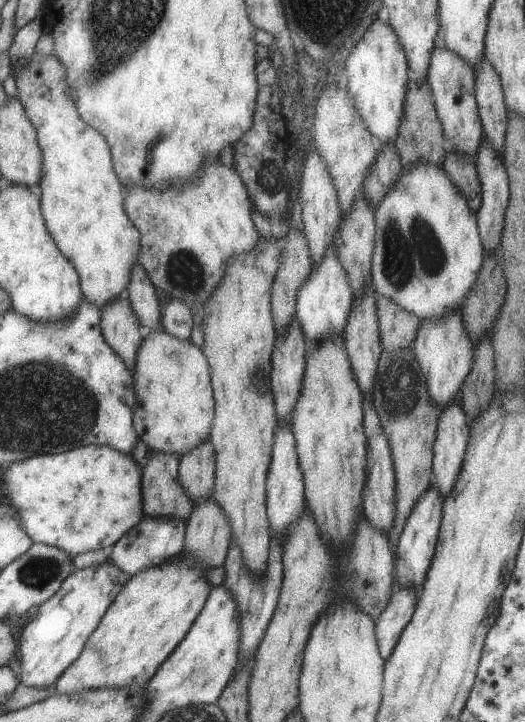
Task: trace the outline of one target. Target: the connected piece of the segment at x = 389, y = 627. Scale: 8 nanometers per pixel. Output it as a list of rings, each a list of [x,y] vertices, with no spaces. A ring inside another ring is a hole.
[[[397,586],[393,589],[387,606],[374,620],[375,640],[381,658],[385,661],[397,644],[399,635],[405,625],[411,620],[416,598],[416,589],[413,586]]]

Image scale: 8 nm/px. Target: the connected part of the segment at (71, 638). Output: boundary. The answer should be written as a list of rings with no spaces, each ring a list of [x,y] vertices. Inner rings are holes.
[[[107,557],[104,562],[97,566],[75,569],[69,576],[66,576],[57,592],[54,592],[49,600],[38,606],[35,618],[27,619],[21,626],[19,648],[17,648],[19,650],[18,662],[21,668],[18,680],[21,684],[25,684],[29,688],[52,686],[55,679],[79,656],[89,634],[93,632],[94,628],[97,628],[97,624],[105,614],[107,607],[113,602],[129,578],[130,575],[119,569],[110,557]]]

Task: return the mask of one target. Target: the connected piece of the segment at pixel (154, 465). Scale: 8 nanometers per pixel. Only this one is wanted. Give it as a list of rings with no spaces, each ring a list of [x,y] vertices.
[[[151,451],[148,454],[147,464],[142,467],[141,475],[141,506],[144,516],[171,516],[177,520],[187,520],[191,514],[194,503],[183,492],[179,484],[178,464],[180,458],[177,454]]]

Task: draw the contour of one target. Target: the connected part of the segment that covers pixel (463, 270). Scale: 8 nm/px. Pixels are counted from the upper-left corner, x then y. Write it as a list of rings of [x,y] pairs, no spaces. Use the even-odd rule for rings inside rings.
[[[425,160],[402,166],[395,184],[374,207],[374,223],[370,268],[374,292],[393,300],[405,312],[417,316],[418,320],[433,320],[459,310],[475,284],[484,250],[477,230],[476,212],[469,208],[467,200],[449,180],[442,166]]]

